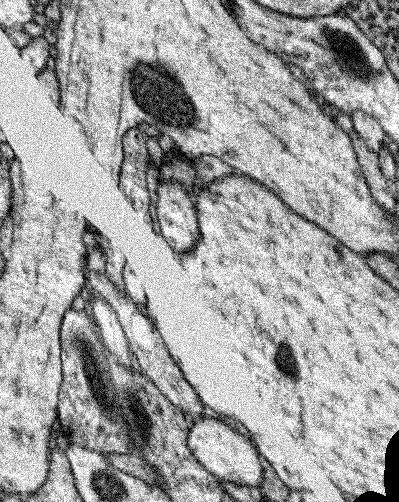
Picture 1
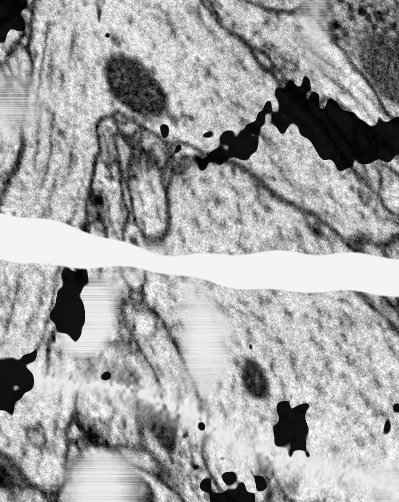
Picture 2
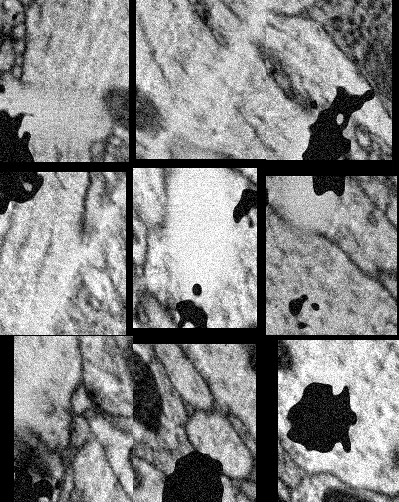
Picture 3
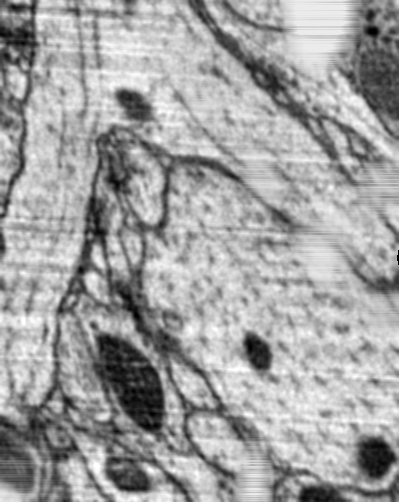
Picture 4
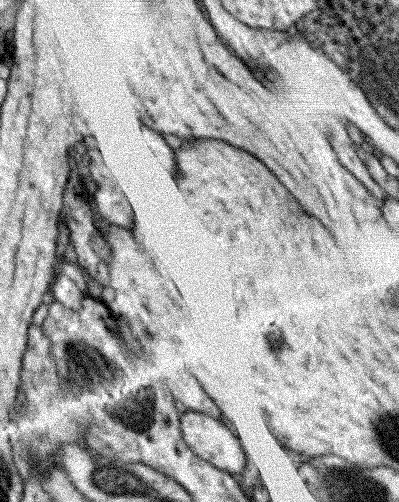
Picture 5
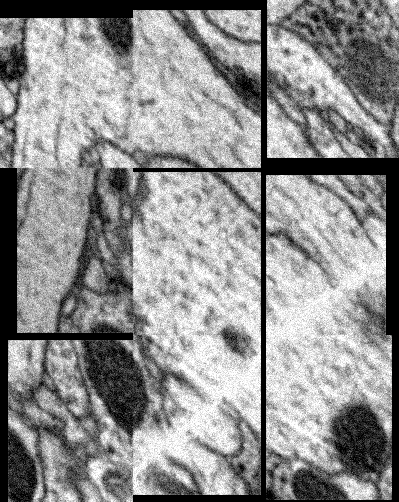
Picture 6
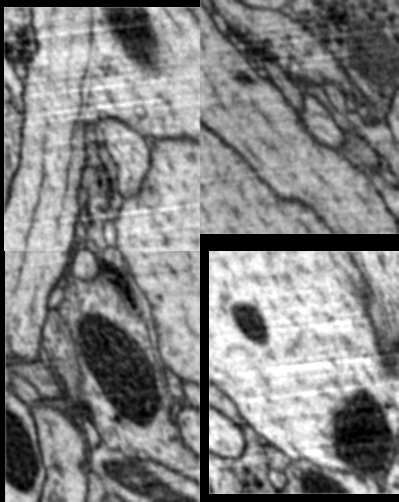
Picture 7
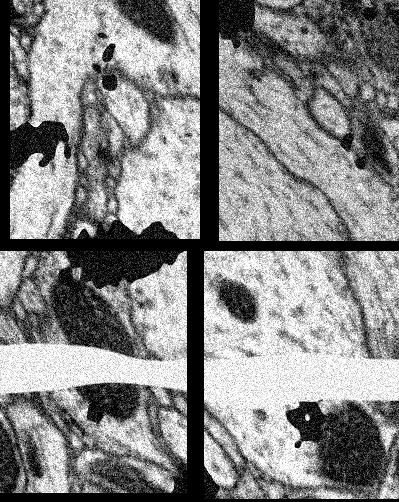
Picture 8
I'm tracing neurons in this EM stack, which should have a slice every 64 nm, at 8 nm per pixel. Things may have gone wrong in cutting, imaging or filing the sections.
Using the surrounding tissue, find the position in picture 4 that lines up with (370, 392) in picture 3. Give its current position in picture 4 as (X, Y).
(352, 396)

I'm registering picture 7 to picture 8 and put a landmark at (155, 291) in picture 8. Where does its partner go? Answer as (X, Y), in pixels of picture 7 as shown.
(173, 317)

